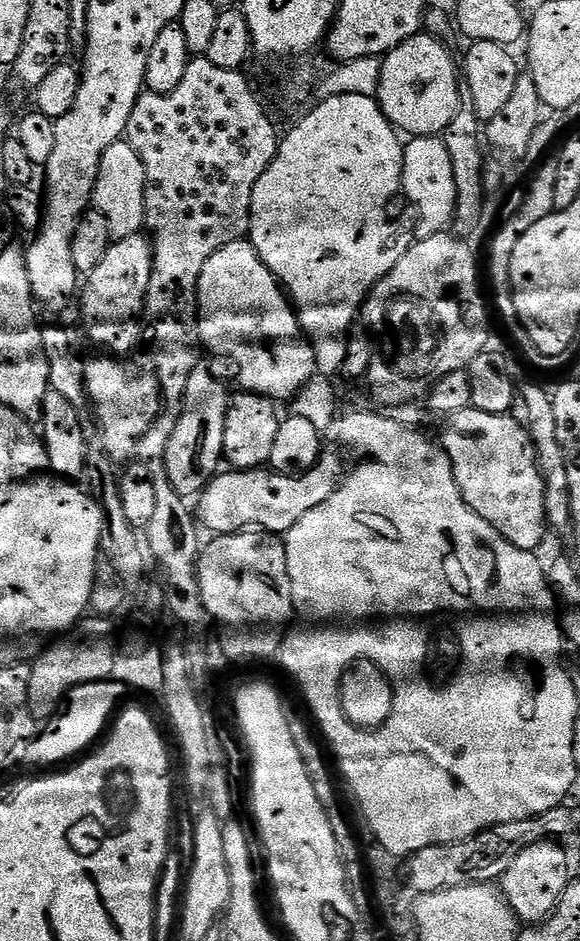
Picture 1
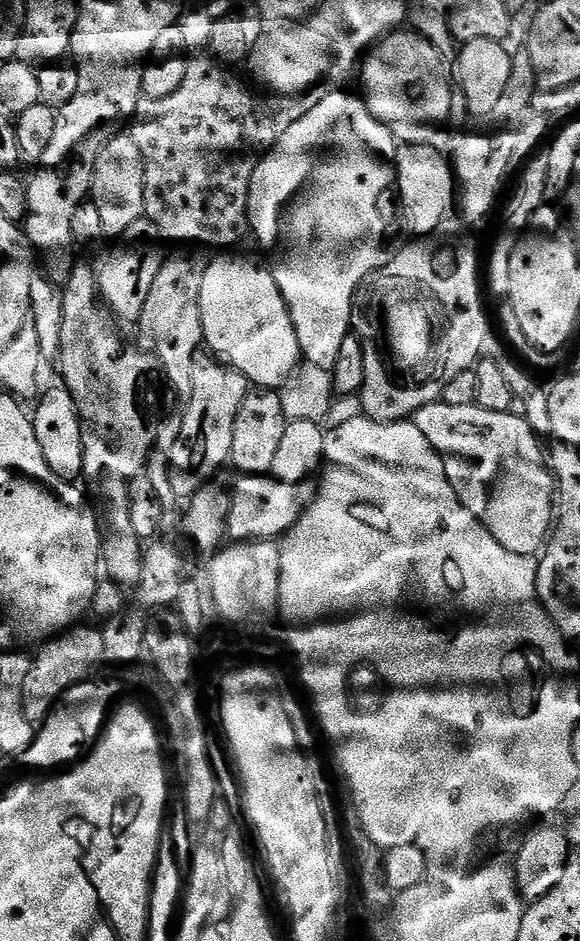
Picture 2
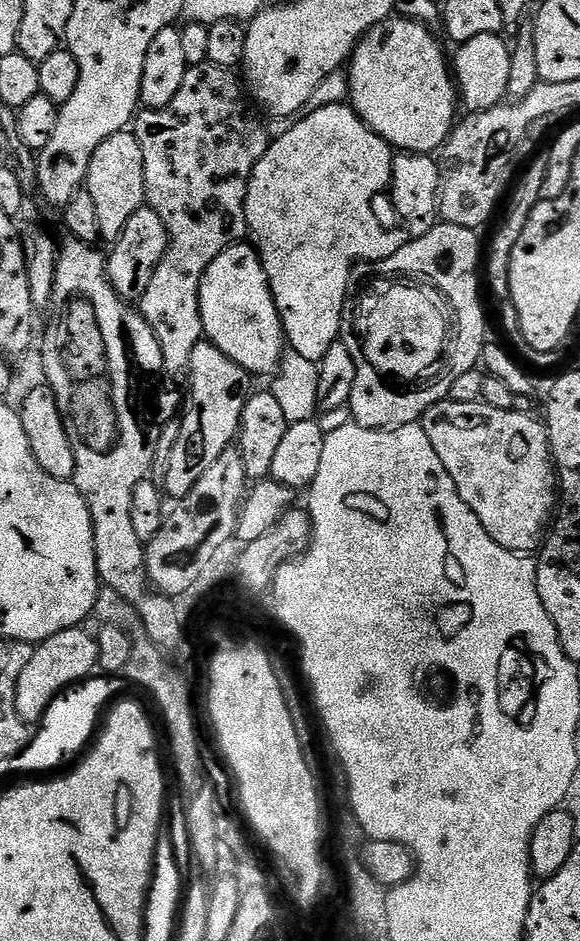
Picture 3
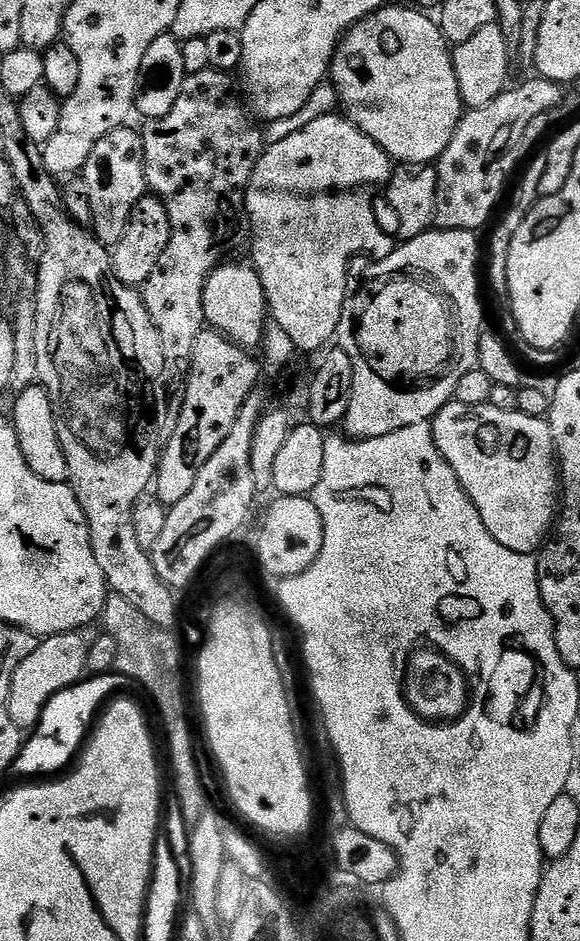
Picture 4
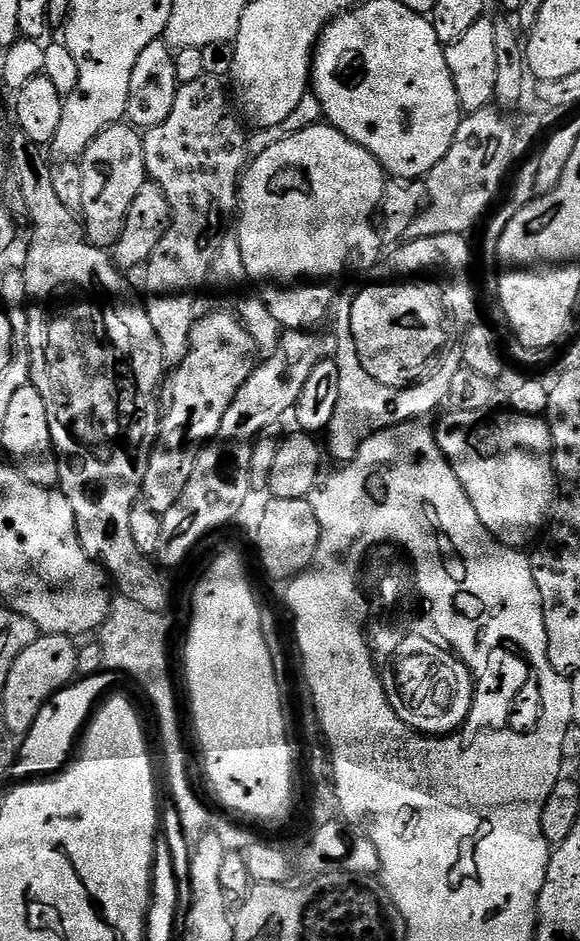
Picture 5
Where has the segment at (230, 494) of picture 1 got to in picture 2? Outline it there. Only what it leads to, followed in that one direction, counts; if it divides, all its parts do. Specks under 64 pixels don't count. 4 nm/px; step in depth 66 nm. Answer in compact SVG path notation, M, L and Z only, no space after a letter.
M244 474L241 475L239 479L240 481L238 481L236 484L236 492L234 490L231 493L231 504L229 506L229 514L227 520L227 535L236 542L251 542L253 540L272 540L273 538L283 537L302 518L302 514L312 505L312 500L314 497L316 497L317 485L313 483L312 480L303 480L302 482L298 482L297 484L295 484L294 482L282 482L281 480L276 479L276 477L271 474L265 474L262 476L250 476Z

